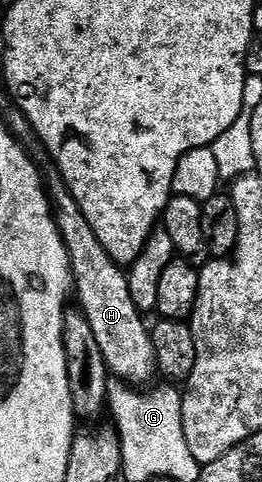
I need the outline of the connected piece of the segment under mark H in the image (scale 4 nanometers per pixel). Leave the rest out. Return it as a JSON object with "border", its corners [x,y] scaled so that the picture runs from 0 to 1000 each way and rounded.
{"border":[[[195,355],[195,361],[183,357],[172,367],[172,384],[202,419],[202,440],[221,456],[225,475],[240,483],[240,502],[263,521],[263,537],[294,593],[298,639],[313,641],[324,662],[340,662],[340,678],[370,701],[370,714],[385,718],[385,737],[401,737],[412,768],[458,790],[481,793],[504,803],[573,801],[573,790],[595,788],[599,782],[592,730],[569,674],[546,668],[557,666],[550,651],[531,647],[523,629],[508,629],[508,612],[492,612],[492,587],[473,552],[450,550],[416,529],[416,521],[401,521],[401,512],[385,512],[370,488],[355,488],[355,471],[340,471],[340,454],[324,454],[309,429],[294,429],[294,421],[271,409],[271,398],[240,382],[237,363],[221,355]]]}

